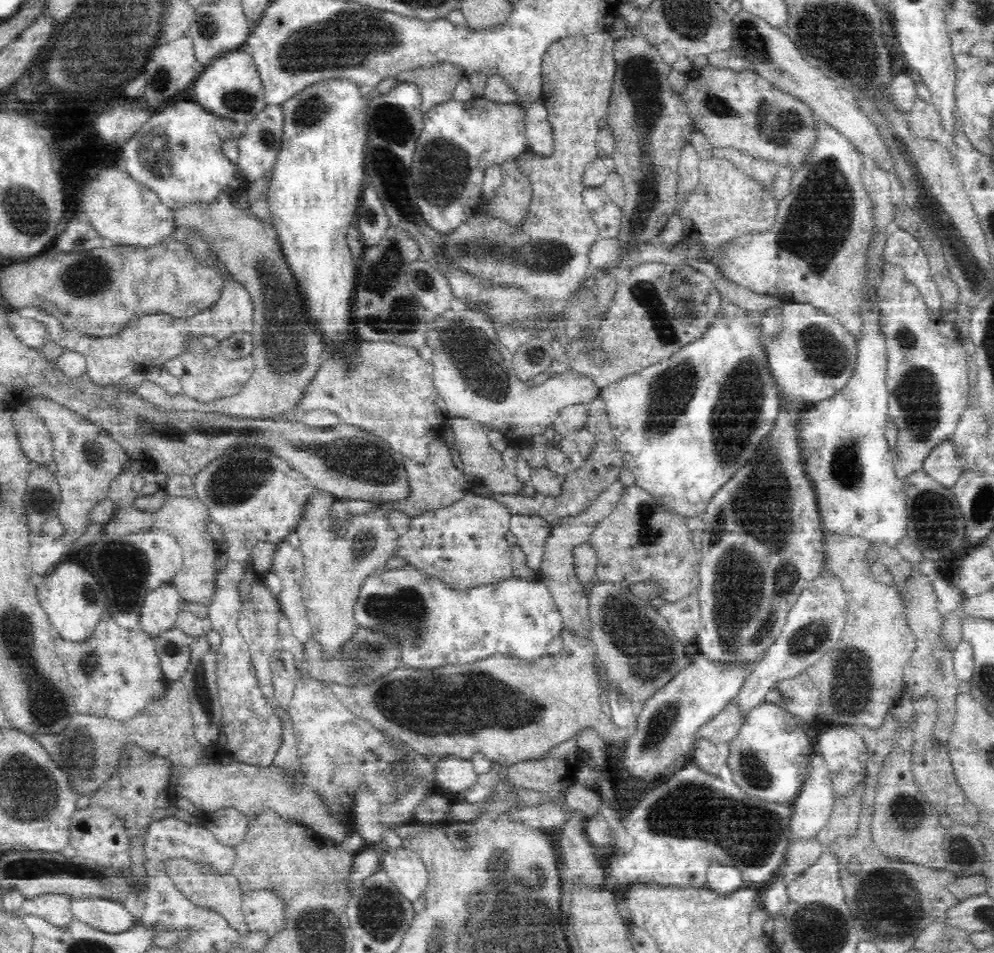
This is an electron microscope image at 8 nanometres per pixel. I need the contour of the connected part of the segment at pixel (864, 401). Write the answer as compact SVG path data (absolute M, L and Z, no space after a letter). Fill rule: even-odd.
M870 317L867 318L863 340L862 342L857 343L857 347L859 348L859 359L855 374L852 375L851 381L844 388L841 388L836 392L836 395L832 396L832 398L814 402L816 408L812 408L812 412L808 415L806 424L804 424L803 455L808 464L808 477L812 478L812 481L814 481L815 484L819 511L821 512L825 530L831 528L831 530L835 530L838 533L863 537L871 544L877 543L886 547L896 547L904 538L908 537L907 490L904 486L903 478L898 477L898 474L896 474L896 462L894 461L893 452L891 451L890 444L888 443L885 434L887 428L886 419L888 419L888 393L885 387L886 365L884 364L884 341L882 341L882 335L880 335L879 323L877 320L876 324L872 325Z

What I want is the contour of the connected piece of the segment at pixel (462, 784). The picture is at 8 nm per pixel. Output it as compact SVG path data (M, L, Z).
M444 756L440 758L436 773L438 784L453 794L473 789L478 782L479 772L470 759Z

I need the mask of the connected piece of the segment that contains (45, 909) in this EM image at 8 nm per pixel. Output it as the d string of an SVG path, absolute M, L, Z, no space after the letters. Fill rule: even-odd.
M43 893L26 897L20 912L24 915L38 916L56 927L64 927L73 920L71 902L72 900L64 894Z

